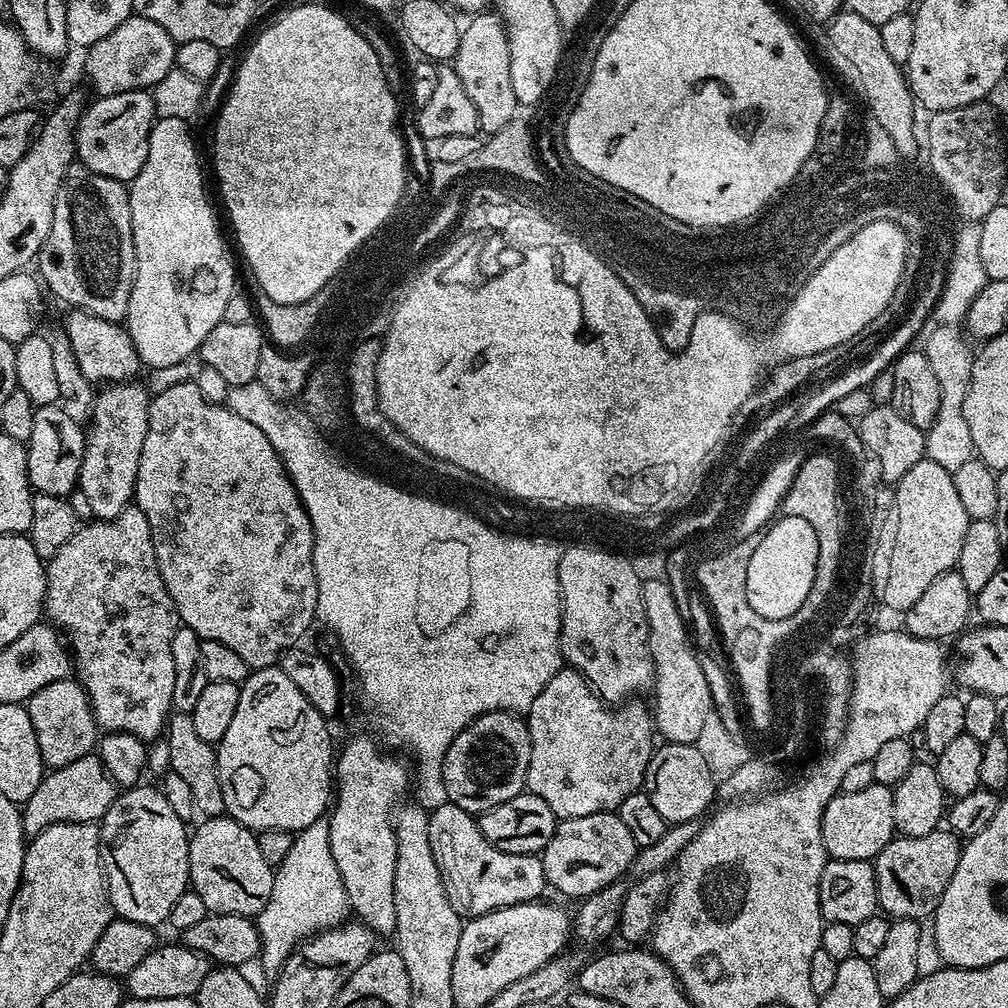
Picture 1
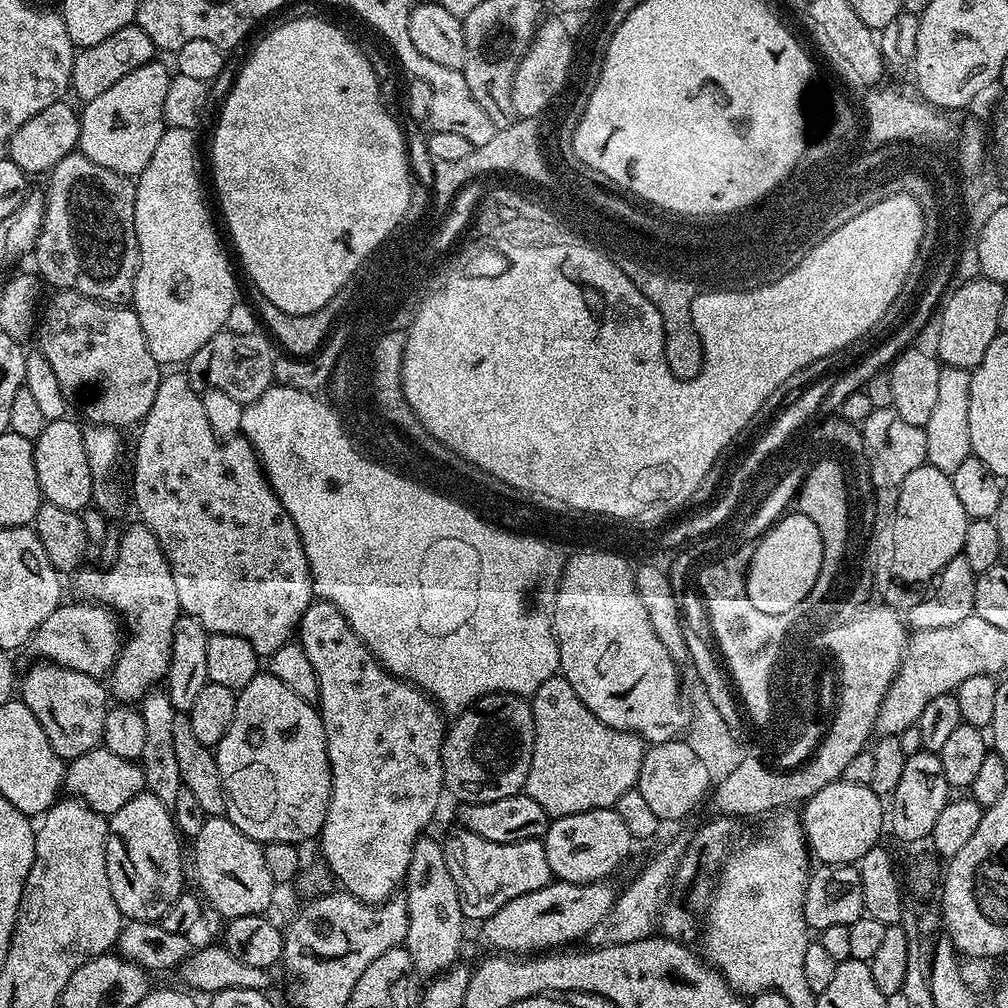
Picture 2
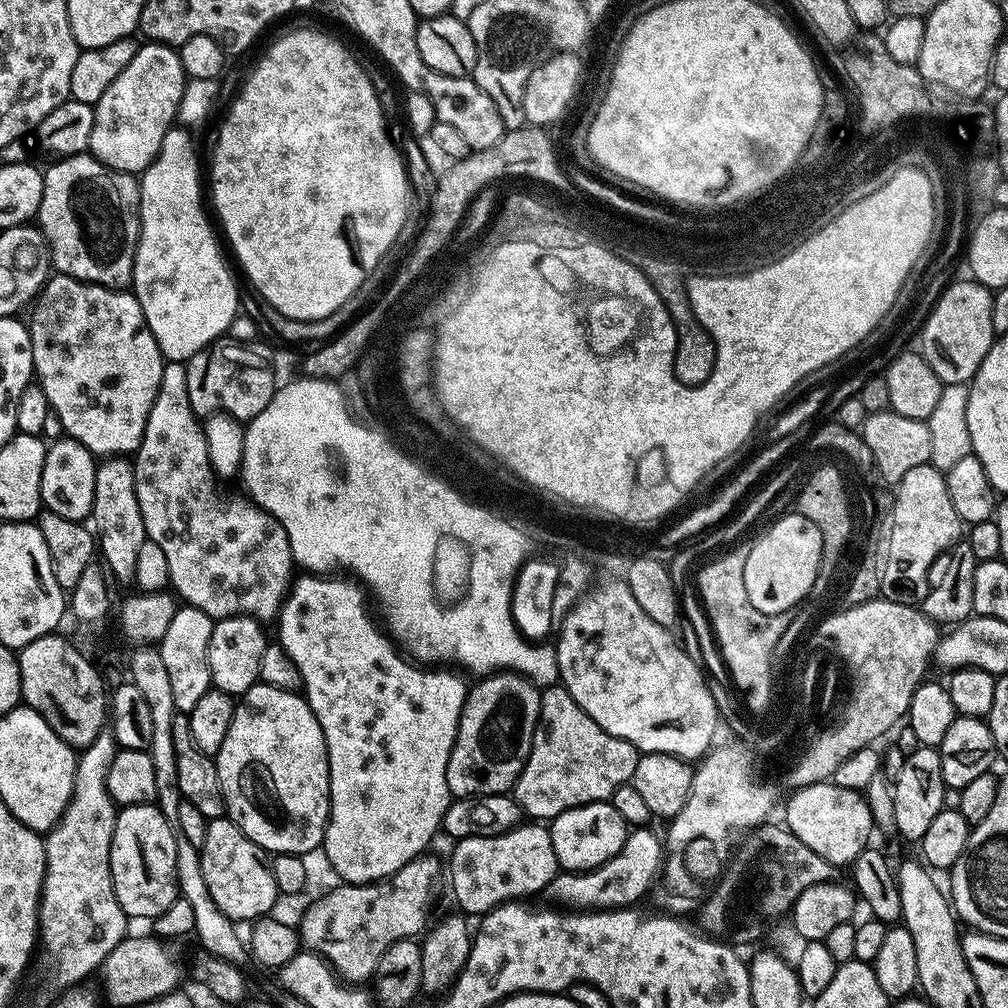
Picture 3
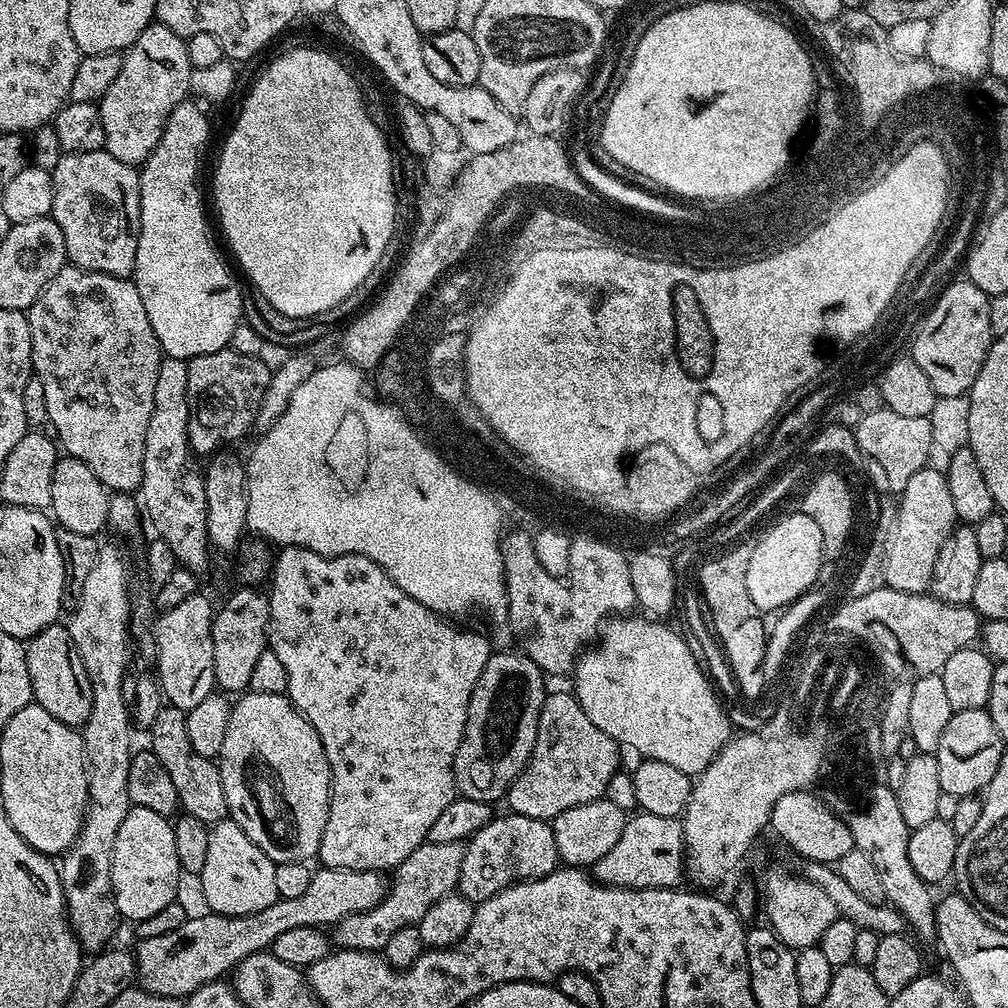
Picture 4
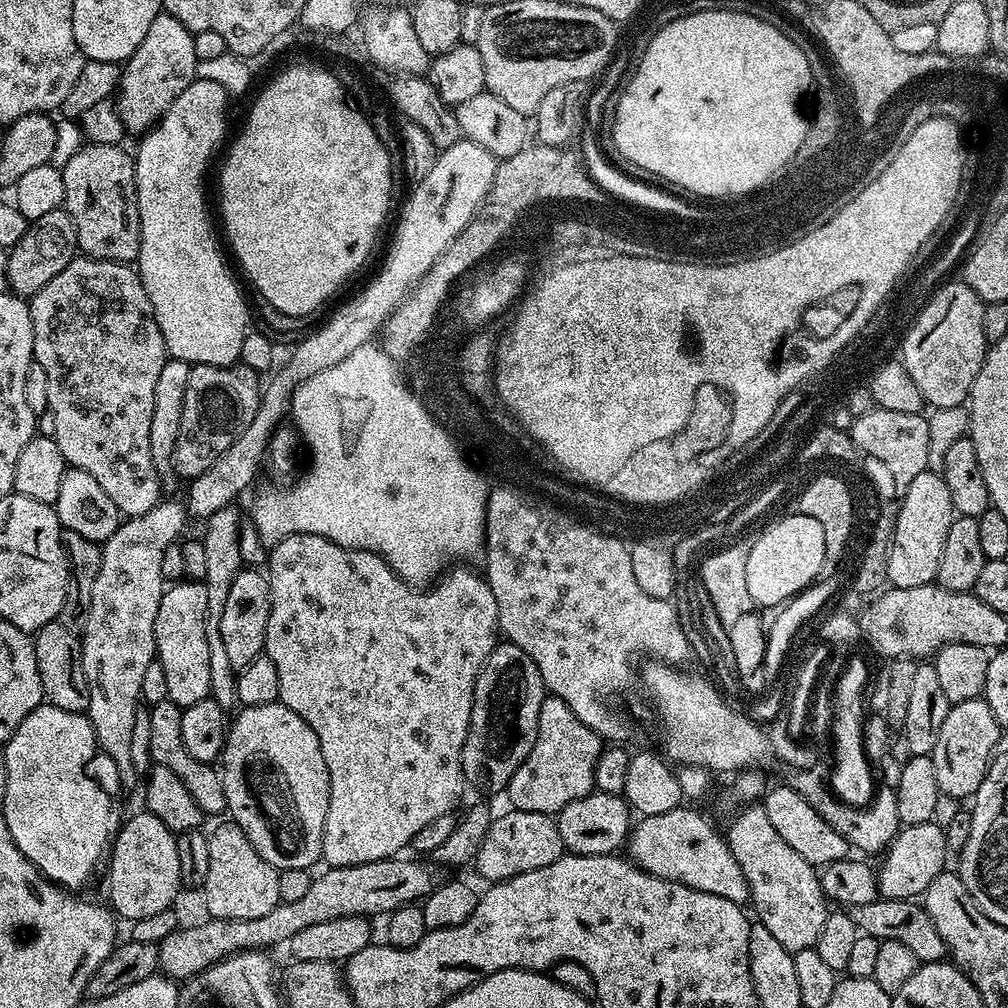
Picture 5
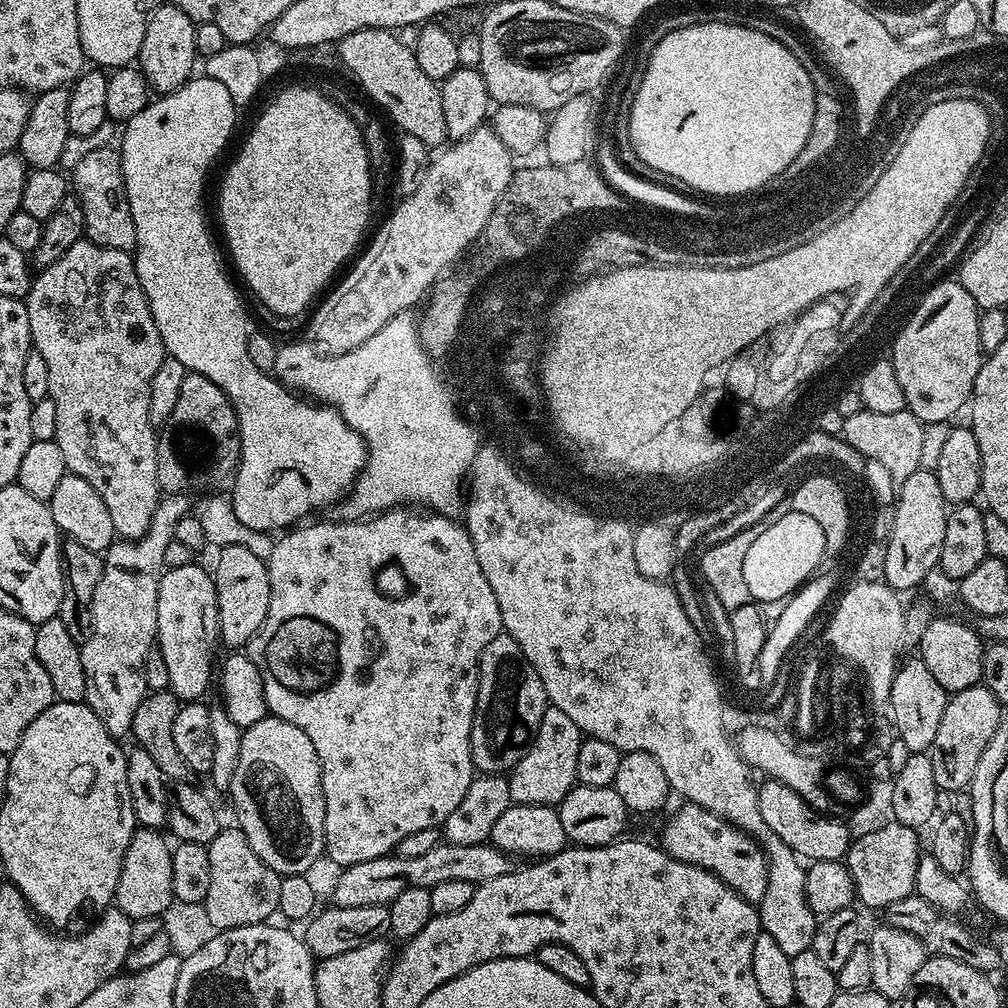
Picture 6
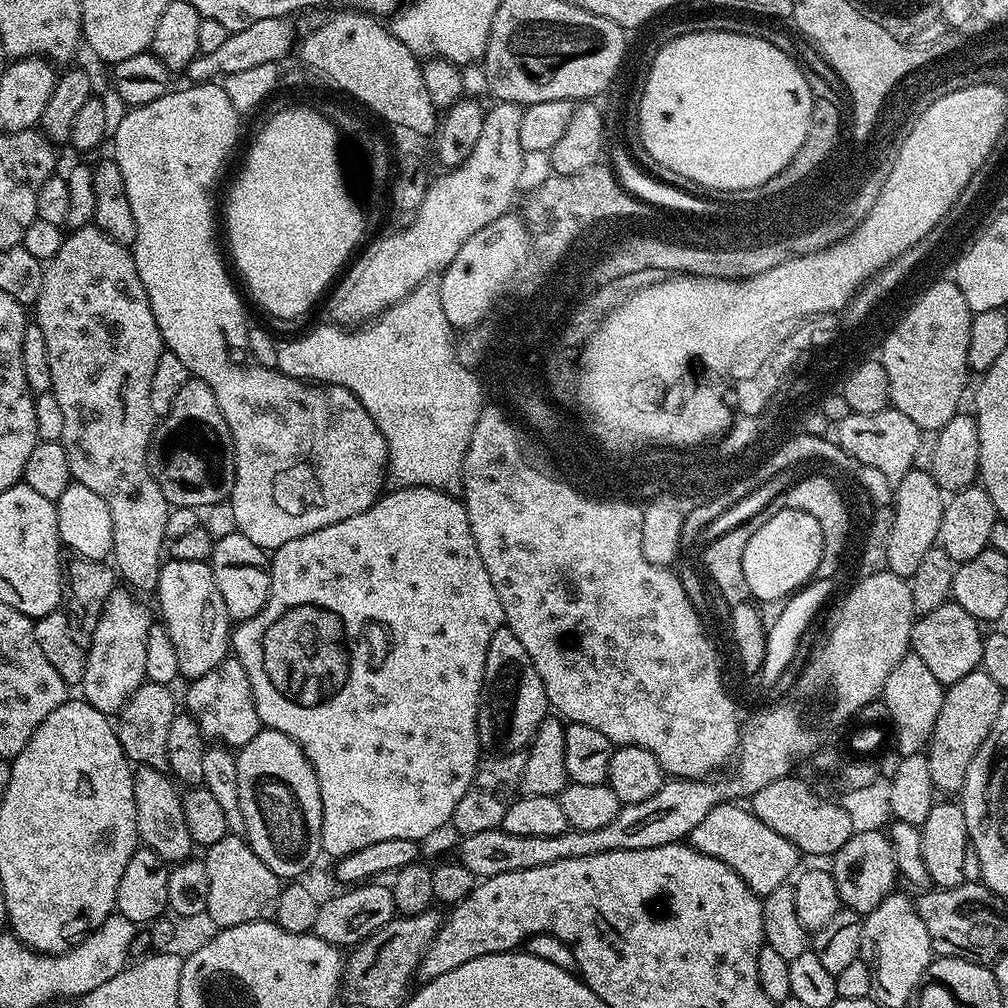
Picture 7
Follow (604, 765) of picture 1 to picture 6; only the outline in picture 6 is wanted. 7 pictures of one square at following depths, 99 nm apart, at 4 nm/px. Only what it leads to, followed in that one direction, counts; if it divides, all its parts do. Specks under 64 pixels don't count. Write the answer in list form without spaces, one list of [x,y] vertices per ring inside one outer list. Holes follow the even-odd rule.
[[[549,707],[542,714],[542,722],[538,726],[538,734],[530,746],[530,750],[518,762],[511,772],[507,773],[512,804],[551,804],[559,805],[566,798],[571,788],[578,781],[578,750],[582,733],[562,710]]]

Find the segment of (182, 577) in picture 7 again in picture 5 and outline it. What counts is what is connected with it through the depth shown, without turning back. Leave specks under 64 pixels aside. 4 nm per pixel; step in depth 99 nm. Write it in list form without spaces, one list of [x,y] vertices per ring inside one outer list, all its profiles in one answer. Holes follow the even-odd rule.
[[[185,579],[165,587],[162,602],[158,606],[158,618],[154,618],[156,659],[166,673],[168,699],[181,710],[194,706],[194,702],[209,699],[210,646],[206,642],[207,602],[204,584]]]

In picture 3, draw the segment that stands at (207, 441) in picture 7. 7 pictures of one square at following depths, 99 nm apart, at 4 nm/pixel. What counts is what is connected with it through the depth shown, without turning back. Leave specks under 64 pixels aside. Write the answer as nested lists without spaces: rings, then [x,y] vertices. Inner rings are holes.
[[[231,338],[203,348],[186,362],[186,390],[190,394],[190,406],[194,414],[207,418],[215,412],[224,412],[241,422],[253,420],[266,402],[270,402],[272,388],[272,365],[269,357],[256,349]]]

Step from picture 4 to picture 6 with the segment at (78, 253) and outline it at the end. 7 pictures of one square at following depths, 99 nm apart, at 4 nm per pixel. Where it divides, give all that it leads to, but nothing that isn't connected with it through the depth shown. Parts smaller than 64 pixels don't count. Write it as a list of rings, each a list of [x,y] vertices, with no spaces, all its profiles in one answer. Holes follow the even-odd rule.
[[[112,146],[90,150],[90,154],[86,154],[86,158],[71,169],[70,184],[84,215],[84,236],[95,244],[132,252],[136,246],[136,231],[134,218],[130,214],[130,202],[126,198],[119,151]]]

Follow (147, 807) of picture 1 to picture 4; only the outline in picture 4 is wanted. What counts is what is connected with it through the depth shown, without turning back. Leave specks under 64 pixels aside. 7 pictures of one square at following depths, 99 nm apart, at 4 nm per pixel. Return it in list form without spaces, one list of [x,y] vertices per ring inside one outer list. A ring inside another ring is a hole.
[[[135,806],[129,807],[126,818],[122,818],[122,826],[118,826],[118,834],[114,838],[112,851],[112,893],[116,899],[116,910],[121,917],[131,922],[139,922],[158,914],[158,910],[177,903],[176,891],[180,888],[180,863],[178,850],[174,850],[173,821],[162,814],[154,814],[154,810],[146,810]]]

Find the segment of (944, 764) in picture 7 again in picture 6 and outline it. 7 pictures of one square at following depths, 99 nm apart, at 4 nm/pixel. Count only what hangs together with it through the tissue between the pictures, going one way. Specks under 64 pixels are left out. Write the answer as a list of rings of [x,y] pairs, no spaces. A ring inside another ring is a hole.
[[[983,682],[949,695],[946,710],[942,710],[938,734],[930,749],[934,762],[934,782],[941,793],[956,792],[971,785],[974,770],[978,770],[978,758],[982,758],[982,750],[990,746],[990,738],[994,738],[998,730],[1001,715],[1002,706]]]

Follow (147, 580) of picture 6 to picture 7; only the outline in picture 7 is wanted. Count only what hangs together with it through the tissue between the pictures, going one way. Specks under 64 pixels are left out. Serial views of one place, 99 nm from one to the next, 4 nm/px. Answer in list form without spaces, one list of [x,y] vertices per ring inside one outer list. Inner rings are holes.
[[[128,590],[112,592],[98,618],[98,630],[94,630],[92,645],[86,650],[82,696],[99,712],[119,713],[134,690],[145,683],[146,638],[152,629],[154,616],[148,613],[147,606],[140,600],[143,599],[137,598]]]

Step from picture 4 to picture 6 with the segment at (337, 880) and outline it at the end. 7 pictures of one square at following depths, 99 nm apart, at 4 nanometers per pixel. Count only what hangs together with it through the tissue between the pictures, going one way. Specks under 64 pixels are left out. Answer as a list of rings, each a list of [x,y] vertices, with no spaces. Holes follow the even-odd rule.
[[[441,842],[426,854],[418,854],[414,858],[389,854],[382,858],[374,858],[370,862],[358,862],[354,866],[343,869],[339,874],[340,881],[332,892],[331,903],[335,907],[342,906],[385,906],[391,904],[402,890],[407,888],[433,888],[438,882],[470,882],[484,884],[494,878],[502,878],[502,874],[514,871],[513,857],[495,848],[490,842],[474,846],[458,846]]]

